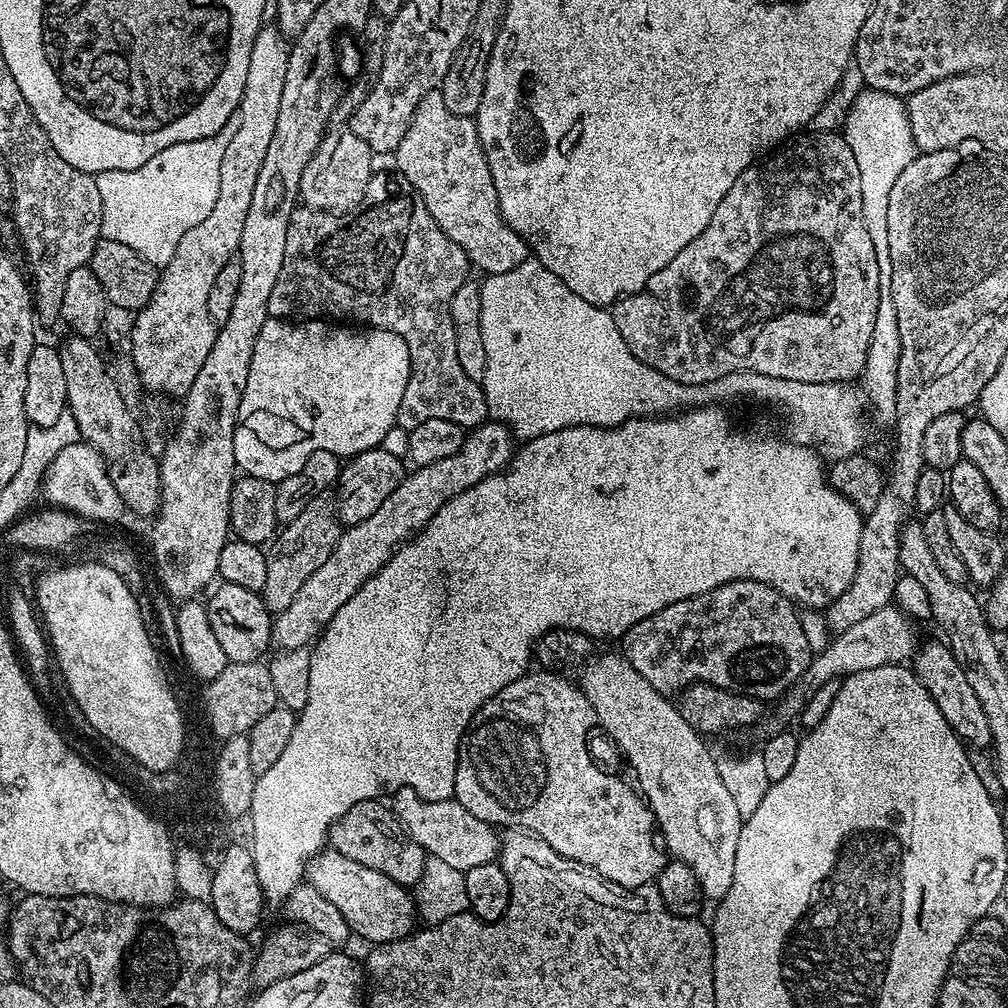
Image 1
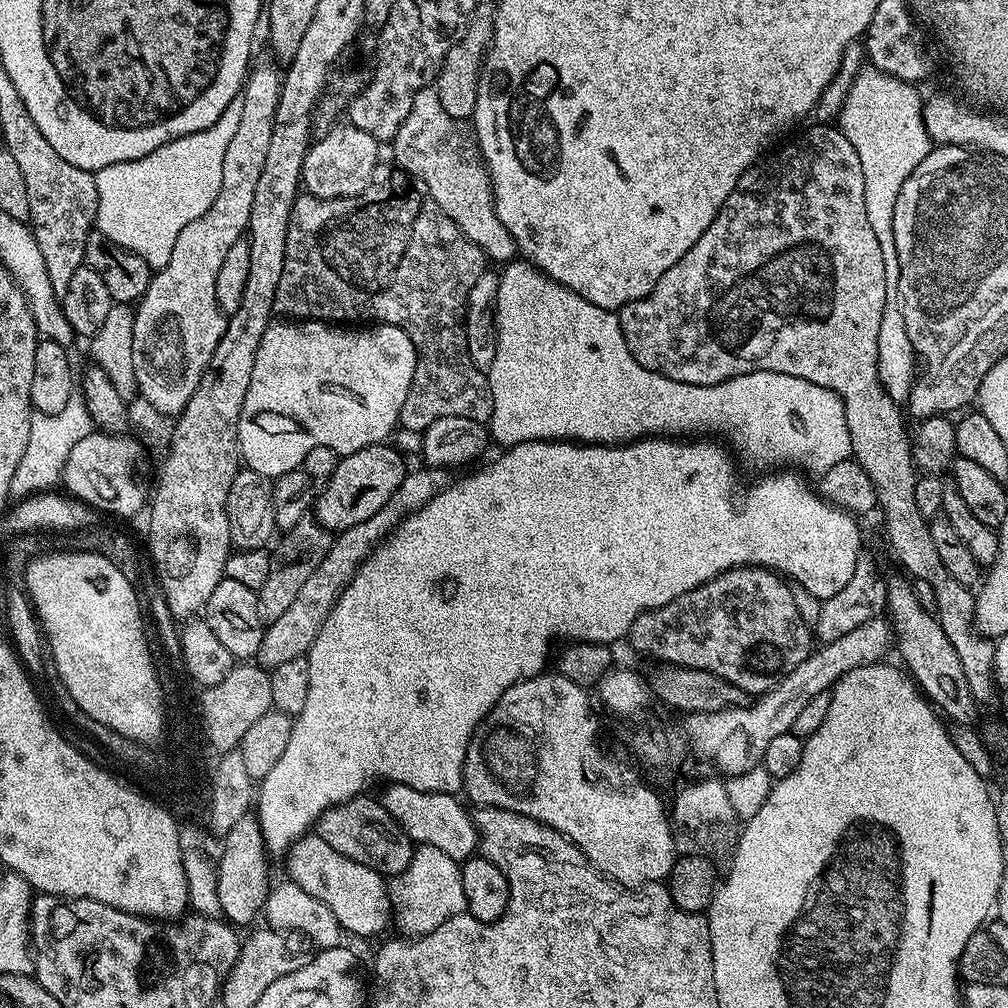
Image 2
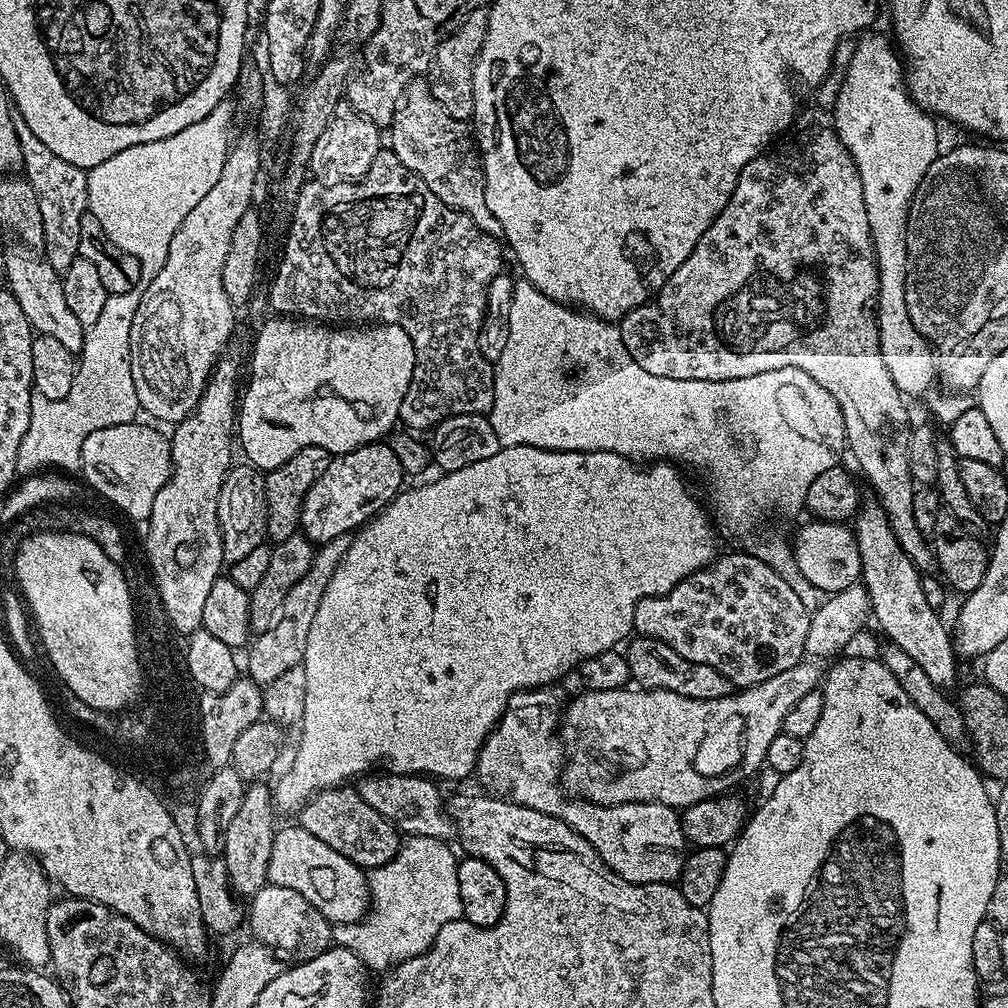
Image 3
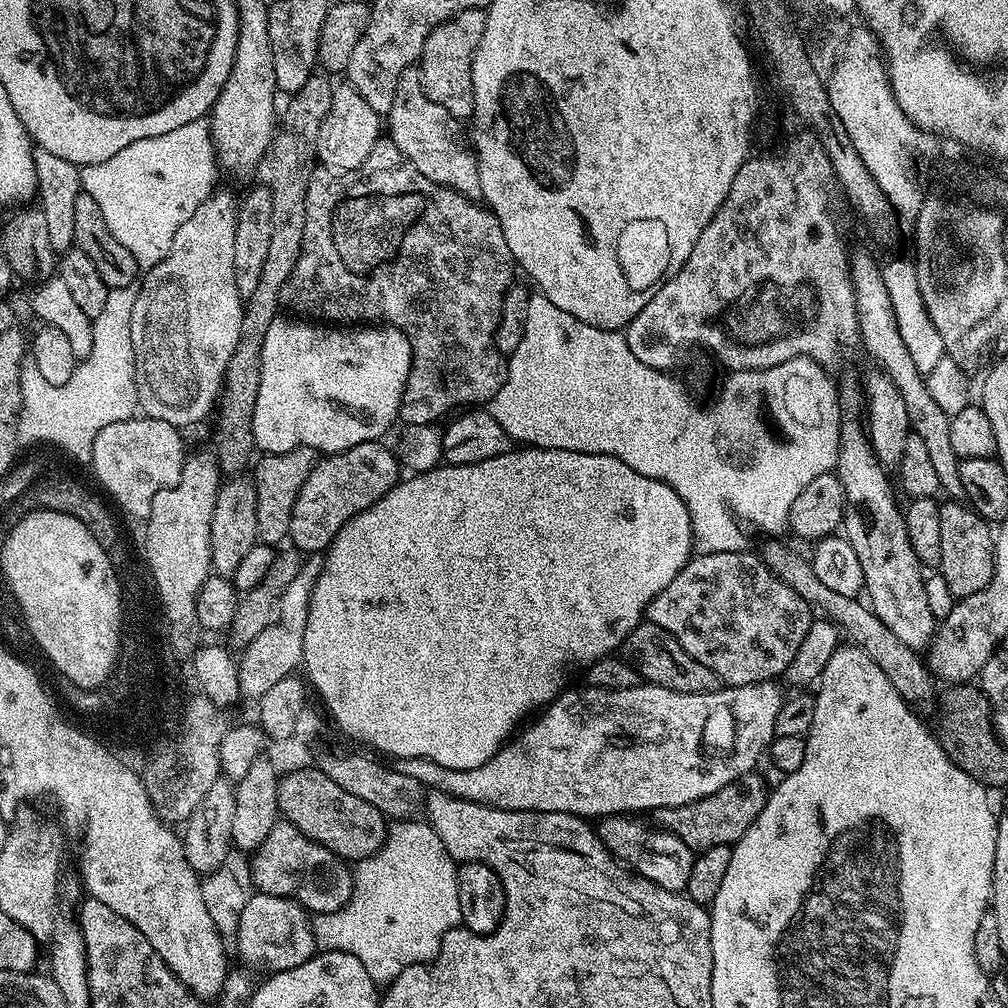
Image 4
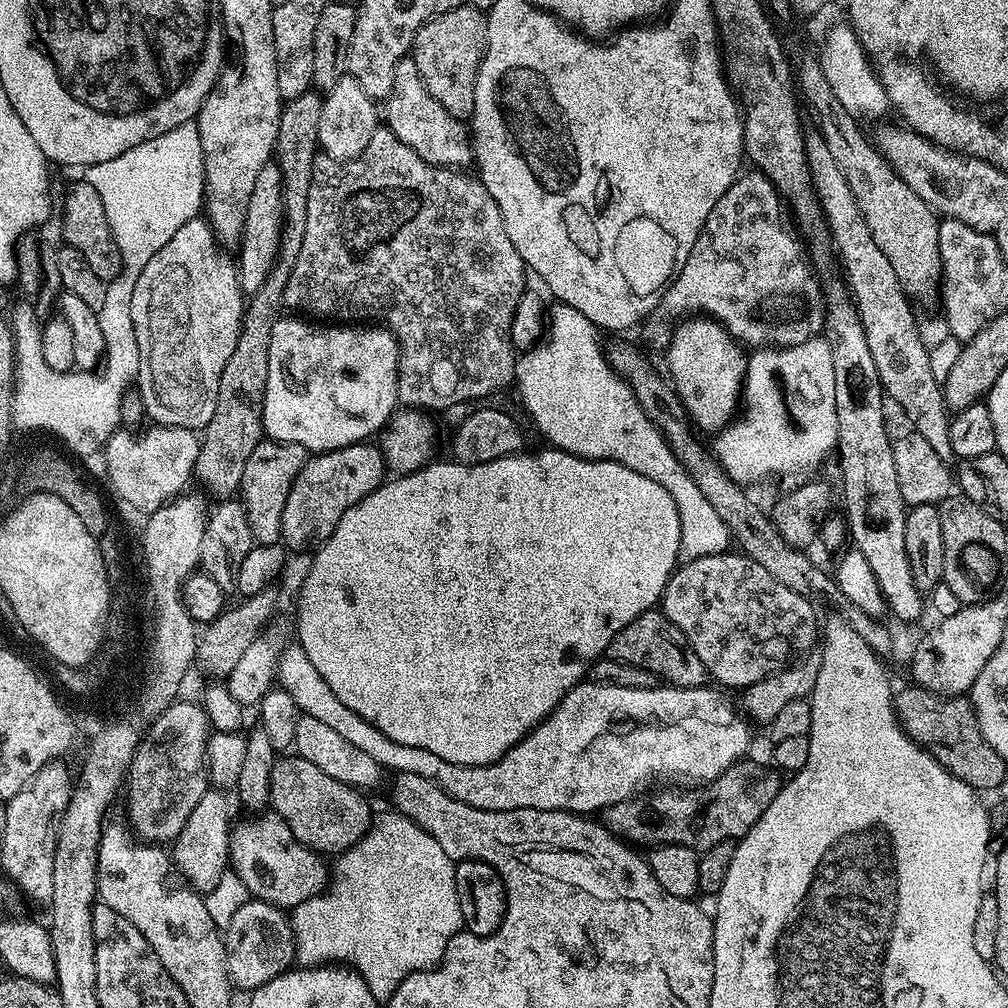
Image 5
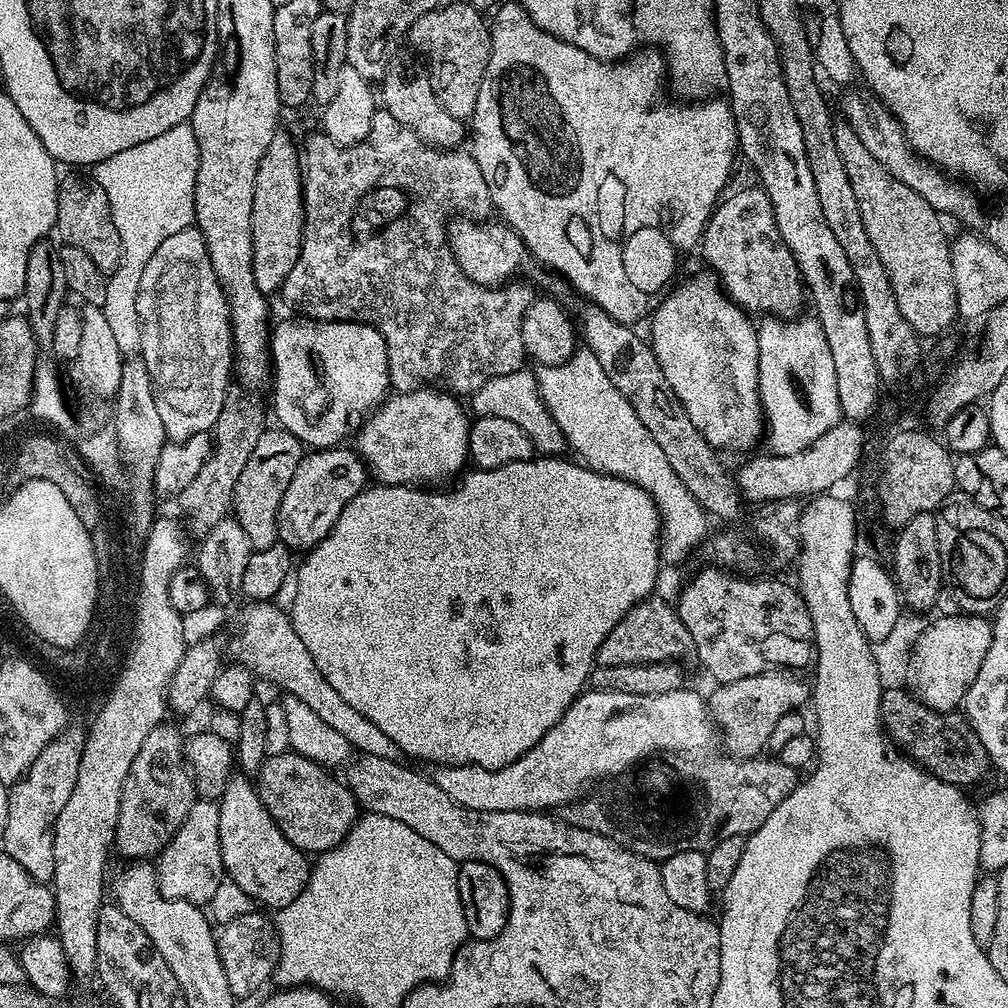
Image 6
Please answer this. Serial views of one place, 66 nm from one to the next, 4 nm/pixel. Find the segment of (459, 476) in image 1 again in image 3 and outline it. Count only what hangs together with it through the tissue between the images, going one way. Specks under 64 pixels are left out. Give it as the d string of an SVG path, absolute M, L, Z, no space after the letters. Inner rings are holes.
M339 536L315 549L310 570L306 570L306 574L302 574L302 578L294 582L294 590L286 594L286 602L280 608L279 619L275 621L273 627L259 633L251 641L247 649L247 652L249 651L247 679L263 686L274 682L274 678L279 678L281 674L286 674L286 670L303 664L306 642L310 638L310 622L314 622L314 614L318 614L318 604L322 602L322 596L326 594L326 586L340 559L346 554L349 543L348 536Z

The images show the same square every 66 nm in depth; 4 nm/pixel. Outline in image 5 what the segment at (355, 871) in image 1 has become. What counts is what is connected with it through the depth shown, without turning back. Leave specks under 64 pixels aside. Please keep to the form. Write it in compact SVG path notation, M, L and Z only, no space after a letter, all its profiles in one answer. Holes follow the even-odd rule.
M271 810L233 827L228 854L231 871L245 883L249 897L265 900L285 910L319 896L330 883L330 868L324 865L325 857L298 842L298 838L290 834L288 823Z

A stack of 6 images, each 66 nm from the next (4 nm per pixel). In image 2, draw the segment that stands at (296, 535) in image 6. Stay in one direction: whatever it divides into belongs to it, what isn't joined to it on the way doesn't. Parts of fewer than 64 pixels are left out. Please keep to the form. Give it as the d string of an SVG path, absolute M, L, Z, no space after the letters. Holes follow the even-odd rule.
M387 443L371 444L349 456L341 456L336 461L336 469L326 486L320 491L320 497L314 505L314 519L333 534L345 532L350 526L358 526L358 522L366 522L398 490L404 481L406 467L404 460Z

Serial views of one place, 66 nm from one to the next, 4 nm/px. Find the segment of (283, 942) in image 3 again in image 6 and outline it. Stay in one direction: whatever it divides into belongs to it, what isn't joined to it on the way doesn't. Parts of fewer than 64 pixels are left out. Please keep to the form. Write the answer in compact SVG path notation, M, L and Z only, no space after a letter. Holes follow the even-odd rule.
M251 910L241 917L234 918L229 924L219 929L216 937L218 958L222 960L222 971L226 974L226 986L238 998L252 996L264 980L273 979L276 963L280 957L280 939L276 936L276 926L271 919L263 916L260 910Z

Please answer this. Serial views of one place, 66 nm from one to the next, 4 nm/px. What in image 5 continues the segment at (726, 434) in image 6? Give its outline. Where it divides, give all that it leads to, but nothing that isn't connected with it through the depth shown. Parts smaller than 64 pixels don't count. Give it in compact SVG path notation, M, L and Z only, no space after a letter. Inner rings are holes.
M685 321L672 333L672 340L668 343L666 355L668 355L668 372L670 384L683 409L694 416L695 420L704 428L715 434L726 425L732 423L742 404L742 385L745 376L748 375L748 356L745 349L729 335L727 331L715 321L706 322Z

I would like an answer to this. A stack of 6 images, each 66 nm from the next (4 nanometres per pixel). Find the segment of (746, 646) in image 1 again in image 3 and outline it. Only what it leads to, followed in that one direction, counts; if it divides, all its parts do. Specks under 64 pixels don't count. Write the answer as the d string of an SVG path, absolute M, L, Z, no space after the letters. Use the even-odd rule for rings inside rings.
M747 550L717 555L705 568L699 568L666 594L647 596L634 610L633 629L639 635L653 636L666 646L678 650L682 658L702 666L714 666L735 686L743 690L790 670L805 655L806 630L810 630L810 614L802 606L802 598L782 582L782 578L766 562L754 558Z

